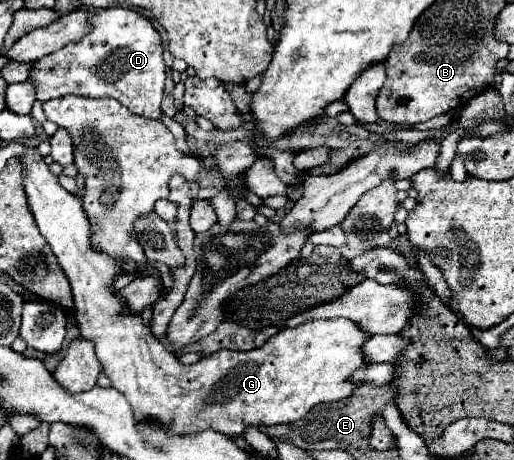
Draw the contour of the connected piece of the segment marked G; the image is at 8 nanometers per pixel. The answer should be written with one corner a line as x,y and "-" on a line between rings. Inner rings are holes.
28,147
26,153
20,155
20,161
26,169
24,187
38,229
46,237
48,245
58,257
60,267
70,279
80,337
94,343
96,357
102,363
104,373
112,381
112,387
124,393
124,397
134,409
134,417
158,417
172,433
194,433
210,427
232,437
242,435
244,427
248,425
258,427
298,421
318,403
340,401
356,391
358,385
350,377
356,369
364,369
370,365
362,351
364,343
370,339
370,333
364,333
364,329
350,319
312,319
294,329
284,327
262,347
256,347
252,351
220,349
194,365
182,365
158,343
150,329
142,325
140,317
116,317
116,313
120,313
120,301
116,301
116,293
110,291
112,277
116,275
116,265
112,265
110,257
104,257
100,251
92,249
88,241
90,225
82,211
82,199
68,193
58,183
56,175
50,173
48,165
42,161
42,155
34,147

